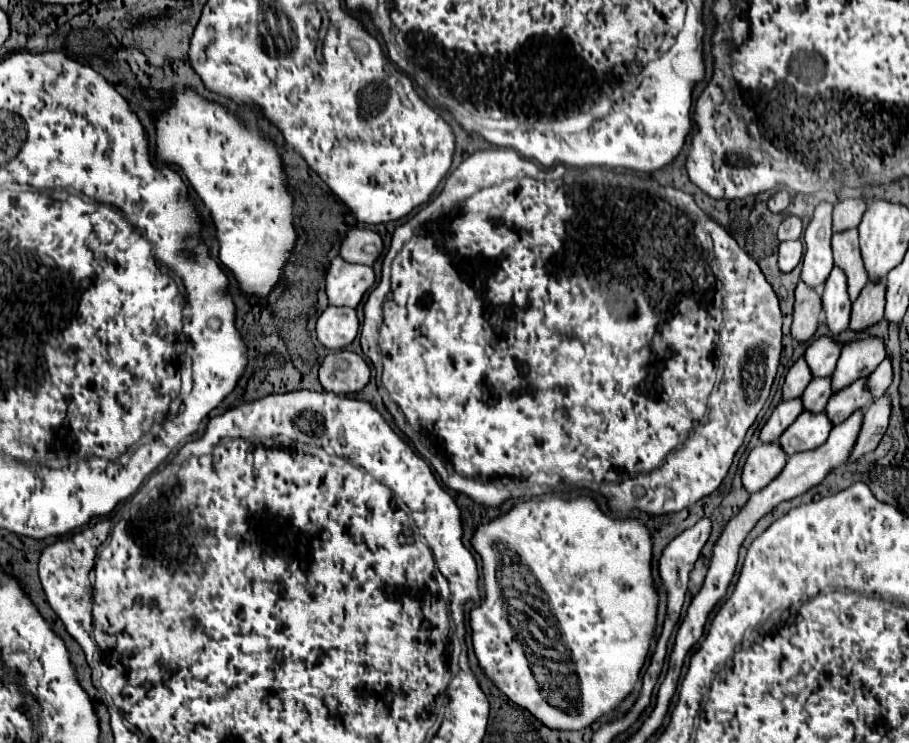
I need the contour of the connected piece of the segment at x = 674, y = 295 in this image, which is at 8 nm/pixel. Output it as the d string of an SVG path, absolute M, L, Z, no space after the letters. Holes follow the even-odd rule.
M481 150L461 162L459 168L445 180L439 196L421 208L421 212L417 212L409 222L397 226L394 232L390 248L383 259L381 281L363 306L361 350L373 362L377 370L377 382L383 362L381 382L387 388L391 400L401 408L399 410L391 400L385 400L387 410L393 414L393 420L405 436L409 436L411 424L411 428L417 432L419 454L429 460L447 488L463 492L471 500L491 508L499 508L507 500L519 496L519 490L511 488L515 480L523 482L527 488L535 484L549 490L557 490L559 486L587 488L601 492L607 498L611 512L641 510L651 516L679 512L719 488L735 452L743 444L749 426L755 422L765 400L769 398L781 356L781 310L779 300L757 262L747 256L745 250L741 250L741 246L717 222L713 222L689 194L675 190L672 186L661 186L635 172L613 172L607 168L565 168L562 164L545 170L535 162L521 158L513 150ZM449 200L463 202L457 202L449 212L441 212L441 208L449 208ZM721 284L725 290L723 302ZM481 492L485 492L489 500L481 500Z

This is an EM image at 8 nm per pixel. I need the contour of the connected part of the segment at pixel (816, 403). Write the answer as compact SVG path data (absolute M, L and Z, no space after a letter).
M813 378L805 392L801 394L801 402L807 412L823 412L829 396L831 396L829 378Z

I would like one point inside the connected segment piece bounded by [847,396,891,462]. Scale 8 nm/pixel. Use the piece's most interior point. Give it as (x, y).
(876, 417)

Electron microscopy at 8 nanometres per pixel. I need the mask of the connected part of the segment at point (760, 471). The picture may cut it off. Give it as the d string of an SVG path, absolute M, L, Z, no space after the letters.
M777 442L759 444L751 450L741 470L741 482L749 494L765 488L785 466L787 456Z

